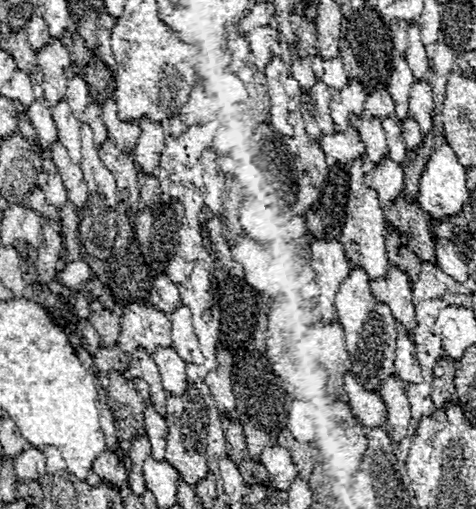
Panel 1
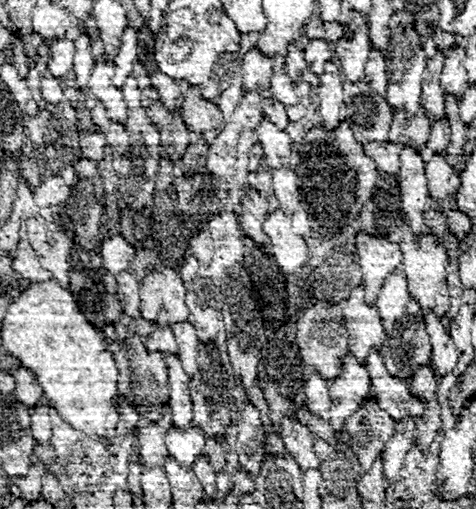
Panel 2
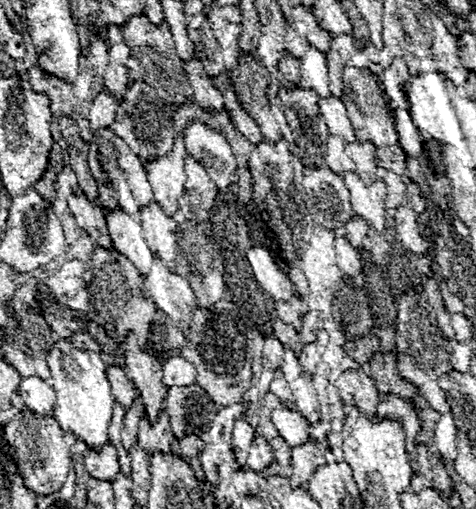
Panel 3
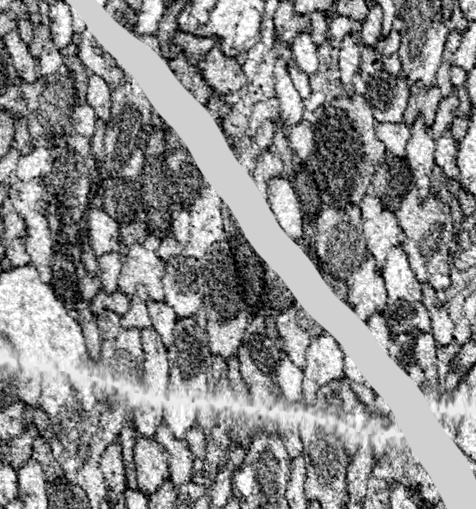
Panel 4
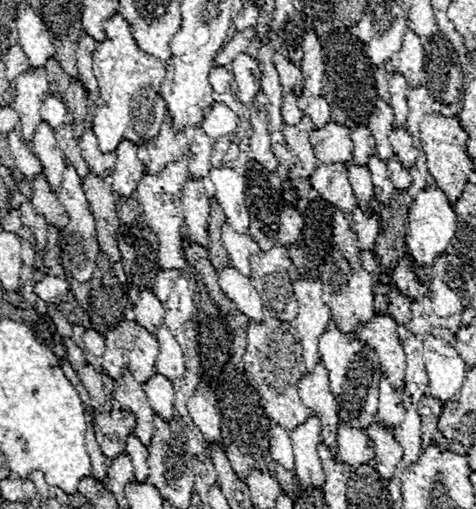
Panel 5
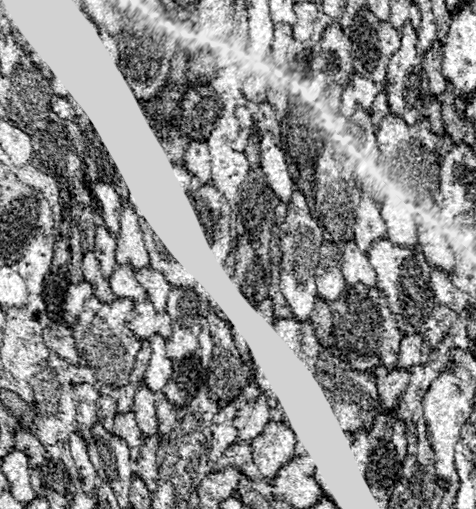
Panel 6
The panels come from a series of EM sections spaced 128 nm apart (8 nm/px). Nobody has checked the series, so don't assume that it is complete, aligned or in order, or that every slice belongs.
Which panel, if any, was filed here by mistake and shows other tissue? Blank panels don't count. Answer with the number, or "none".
none

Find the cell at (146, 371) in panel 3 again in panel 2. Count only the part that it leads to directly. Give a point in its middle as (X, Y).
(414, 190)

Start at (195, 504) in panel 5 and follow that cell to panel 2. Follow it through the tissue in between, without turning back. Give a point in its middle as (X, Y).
(216, 449)

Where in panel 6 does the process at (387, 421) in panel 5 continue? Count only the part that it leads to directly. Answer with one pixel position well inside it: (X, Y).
(431, 244)

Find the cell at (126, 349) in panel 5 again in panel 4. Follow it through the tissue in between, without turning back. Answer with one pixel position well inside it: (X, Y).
(142, 267)

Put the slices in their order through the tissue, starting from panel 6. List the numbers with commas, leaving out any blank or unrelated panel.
6, 3, 4, 2, 1, 5

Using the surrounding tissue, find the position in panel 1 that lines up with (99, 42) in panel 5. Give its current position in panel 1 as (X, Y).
(124, 37)

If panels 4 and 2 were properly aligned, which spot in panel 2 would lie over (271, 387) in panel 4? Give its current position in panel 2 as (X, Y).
(294, 384)

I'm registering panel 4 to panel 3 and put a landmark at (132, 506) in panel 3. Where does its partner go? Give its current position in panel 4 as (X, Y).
(465, 11)

